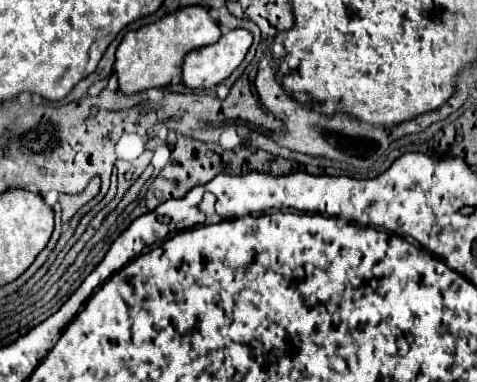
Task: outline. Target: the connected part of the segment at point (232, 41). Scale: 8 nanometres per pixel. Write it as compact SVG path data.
M231 29L229 33L221 35L217 43L191 51L183 61L183 83L191 89L209 89L219 85L241 65L251 43L253 43L253 35L247 29Z

